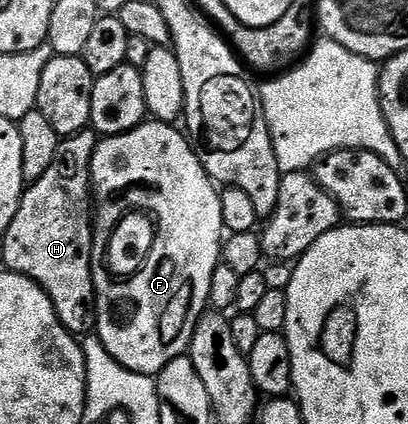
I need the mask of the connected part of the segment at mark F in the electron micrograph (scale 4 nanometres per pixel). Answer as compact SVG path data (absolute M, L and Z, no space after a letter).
M149 119L131 131L98 140L91 174L91 193L95 198L95 334L123 367L150 375L160 373L171 359L188 350L195 323L199 323L210 304L212 276L221 261L221 247L227 233L218 186L201 166L190 138L177 127L168 121Z

